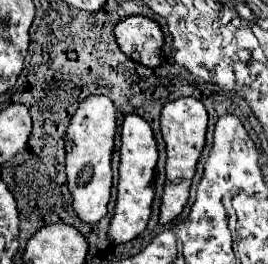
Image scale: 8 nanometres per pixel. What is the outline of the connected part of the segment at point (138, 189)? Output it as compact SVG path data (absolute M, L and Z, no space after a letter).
M127 114L121 124L121 160L119 160L119 184L117 184L117 204L115 216L109 222L107 238L113 244L123 244L139 236L149 220L153 204L153 174L157 166L157 142L153 138L151 126L137 114Z

